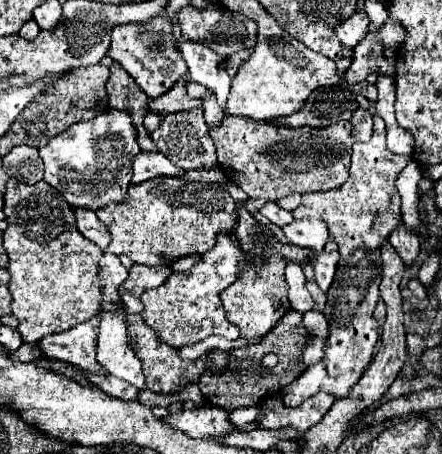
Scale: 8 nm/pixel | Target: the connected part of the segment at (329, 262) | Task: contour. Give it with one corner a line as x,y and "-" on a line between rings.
320,252
316,256
316,260
312,262
314,272
316,272
316,282
318,286
326,292
334,280
334,272
336,272
336,264
338,264
340,254
338,252

